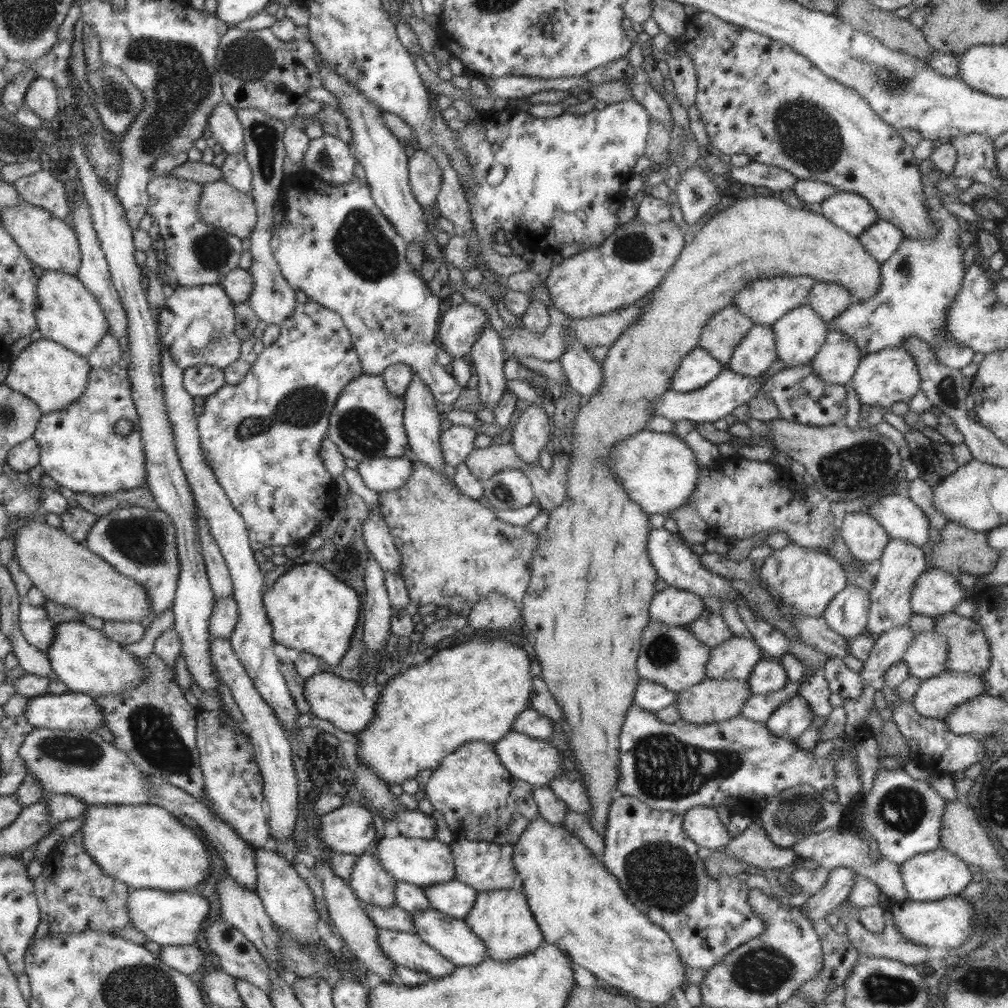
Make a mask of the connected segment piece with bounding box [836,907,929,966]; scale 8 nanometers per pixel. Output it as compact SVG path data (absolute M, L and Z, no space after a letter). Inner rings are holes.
M891 907L885 911L887 919L885 928L880 933L870 932L857 918L848 916L848 912L836 912L840 922L847 926L847 935L854 949L864 956L876 958L889 958L906 965L917 965L927 963L928 948L926 945L918 945L910 939L906 939L896 923L890 920L892 917Z

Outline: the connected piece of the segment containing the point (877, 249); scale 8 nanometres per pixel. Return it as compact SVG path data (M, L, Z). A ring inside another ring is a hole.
M880 219L862 232L860 244L881 264L896 253L903 238L903 232L886 219Z

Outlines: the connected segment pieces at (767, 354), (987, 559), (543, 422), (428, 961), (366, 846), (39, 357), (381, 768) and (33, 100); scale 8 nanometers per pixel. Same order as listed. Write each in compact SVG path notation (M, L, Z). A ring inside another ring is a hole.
M753 325L738 343L727 368L747 377L760 377L778 361L771 325Z
M949 523L941 532L939 544L931 543L925 548L929 568L942 569L955 576L965 574L985 575L992 572L1000 554L989 546L986 531L974 531L960 524Z
M541 404L529 405L528 409L516 416L517 423L513 426L511 437L512 447L516 454L526 463L538 463L540 451L545 448L546 443L551 440L551 417L548 416L546 408Z
M381 928L378 930L378 945L397 966L428 974L431 978L446 977L457 970L456 965L423 941L416 932Z
M349 802L321 815L317 835L332 852L369 853L376 838L374 816L363 802Z
M46 338L31 341L11 363L4 384L12 390L24 394L40 407L43 413L64 410L84 394L90 376L87 357L76 354L57 342Z
M498 637L490 640L490 642L482 639L462 640L459 645L440 649L438 652L433 653L424 664L412 664L411 666L405 667L400 674L396 674L382 686L380 700L378 700L376 706L374 706L374 720L372 720L362 732L354 732L354 735L356 735L359 740L359 743L356 745L356 760L372 768L372 771L378 773L378 777L382 777L382 779L394 789L398 789L404 780L414 778L418 772L429 773L438 768L442 763L442 758L447 754L452 754L459 746L465 743L484 741L494 744L498 742L498 740L502 740L506 734L510 734L510 732L513 731L514 718L516 718L522 710L530 708L530 704L532 704L532 696L534 696L537 677L537 669L530 659L528 652L524 651L522 646L512 643L510 640L502 640L502 638Z
M36 78L24 94L24 104L40 118L52 120L58 114L58 94L52 80Z

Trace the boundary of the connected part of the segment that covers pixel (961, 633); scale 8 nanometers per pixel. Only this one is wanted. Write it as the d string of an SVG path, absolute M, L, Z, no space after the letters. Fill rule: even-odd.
M954 612L934 617L935 630L946 636L946 671L978 675L990 668L990 643L978 622Z

